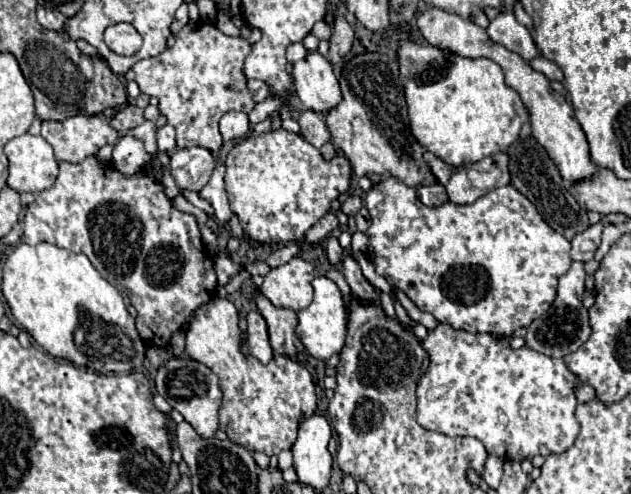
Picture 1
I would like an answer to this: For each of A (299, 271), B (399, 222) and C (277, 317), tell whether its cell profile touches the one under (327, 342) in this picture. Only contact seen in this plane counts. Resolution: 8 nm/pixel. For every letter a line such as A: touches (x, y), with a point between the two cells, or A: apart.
A: touches (312, 298)
B: apart
C: touches (296, 333)

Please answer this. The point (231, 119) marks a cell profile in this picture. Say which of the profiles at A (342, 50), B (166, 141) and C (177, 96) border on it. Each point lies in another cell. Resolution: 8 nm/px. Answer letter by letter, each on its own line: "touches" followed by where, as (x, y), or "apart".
A: apart
B: apart
C: touches (222, 116)

